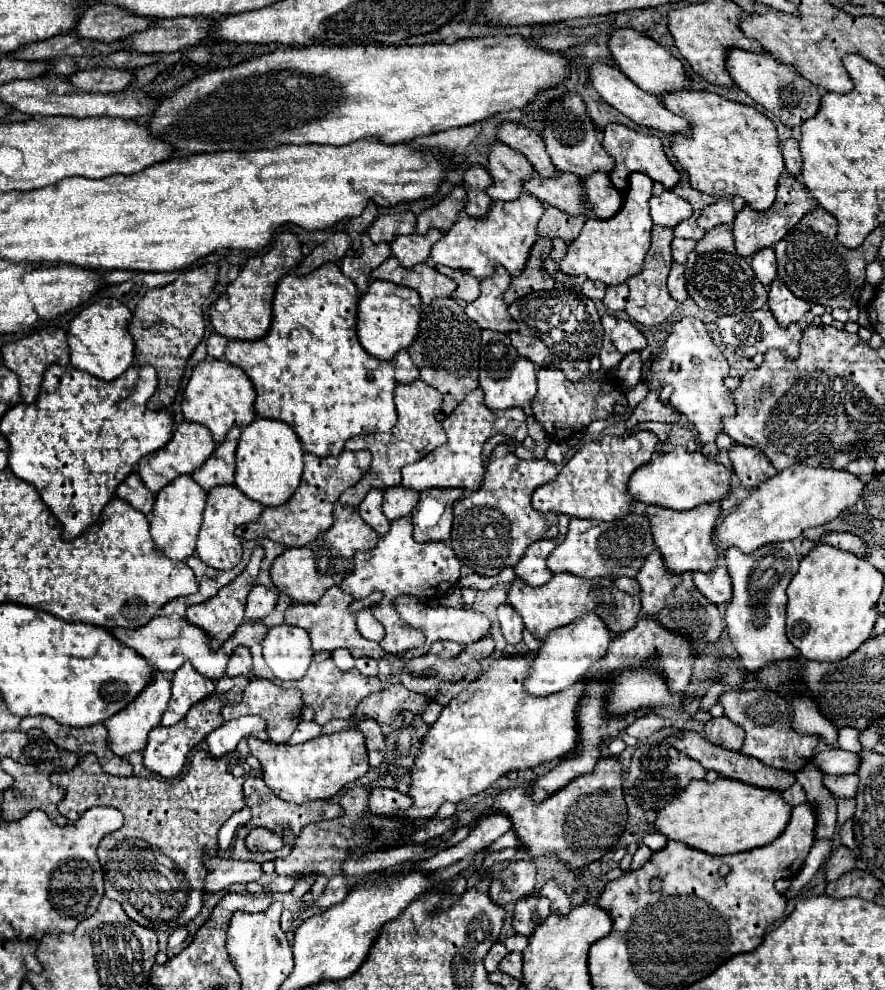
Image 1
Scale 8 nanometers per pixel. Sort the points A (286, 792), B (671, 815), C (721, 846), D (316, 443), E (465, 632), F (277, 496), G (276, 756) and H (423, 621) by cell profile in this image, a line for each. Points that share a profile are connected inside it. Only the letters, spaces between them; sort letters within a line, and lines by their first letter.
A G
B C
D
E H
F

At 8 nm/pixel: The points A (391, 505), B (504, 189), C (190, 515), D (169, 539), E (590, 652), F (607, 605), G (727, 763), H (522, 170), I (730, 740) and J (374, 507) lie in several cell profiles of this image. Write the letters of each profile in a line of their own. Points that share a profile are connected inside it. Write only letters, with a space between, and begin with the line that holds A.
A
B H
C D
E
F
G
I
J

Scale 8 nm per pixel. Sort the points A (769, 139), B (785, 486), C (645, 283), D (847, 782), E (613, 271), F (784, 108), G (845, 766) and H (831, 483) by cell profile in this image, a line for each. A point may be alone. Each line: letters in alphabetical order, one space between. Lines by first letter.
A
B H
C
D
E
F
G

